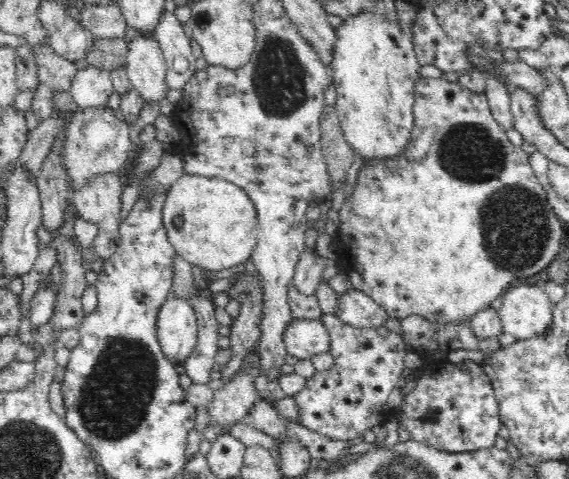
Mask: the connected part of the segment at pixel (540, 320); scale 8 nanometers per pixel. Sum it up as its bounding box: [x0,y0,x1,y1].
[498,283,553,339]

